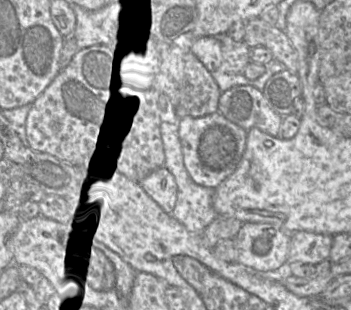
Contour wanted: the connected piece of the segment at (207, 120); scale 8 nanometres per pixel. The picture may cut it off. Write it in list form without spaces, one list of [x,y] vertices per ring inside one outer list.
[[[220,112],[200,117],[182,117],[178,133],[184,165],[190,177],[196,184],[214,189],[236,169],[247,141],[247,131]]]

